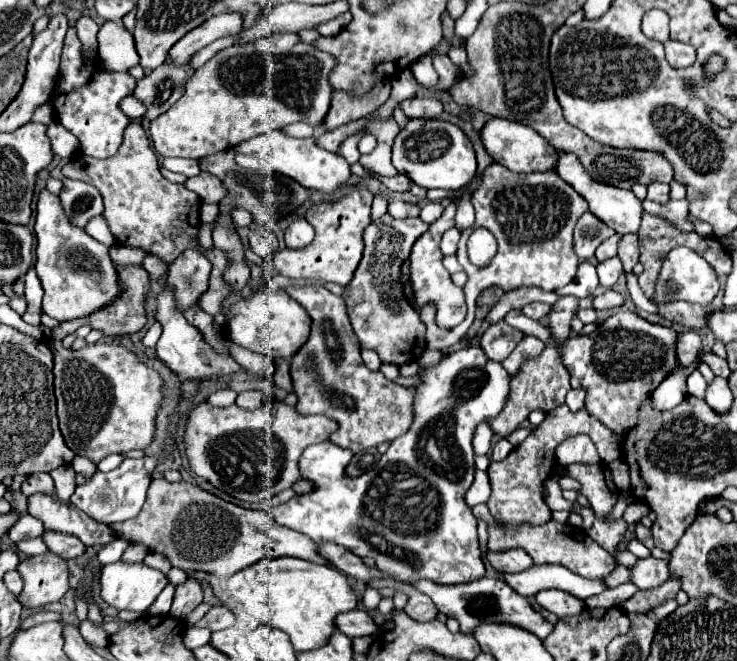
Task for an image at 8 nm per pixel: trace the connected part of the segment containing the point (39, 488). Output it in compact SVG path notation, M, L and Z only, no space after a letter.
M32 474L22 482L22 494L30 496L34 492L52 494L54 492L54 480L50 474Z

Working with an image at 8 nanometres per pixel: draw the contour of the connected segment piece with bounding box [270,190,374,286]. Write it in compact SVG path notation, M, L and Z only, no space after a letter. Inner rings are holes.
M356 190L342 198L336 204L318 204L314 206L308 214L306 220L314 226L316 238L308 248L302 248L300 252L290 252L290 250L280 250L270 258L270 268L286 278L294 280L316 280L316 282L336 282L340 286L346 286L354 270L360 264L364 242L362 242L362 232L370 224L370 204L372 204L372 194L368 190Z

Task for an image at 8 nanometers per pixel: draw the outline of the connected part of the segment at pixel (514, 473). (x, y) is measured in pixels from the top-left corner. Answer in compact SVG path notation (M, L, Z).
M562 404L554 410L550 410L546 414L546 420L538 428L534 428L534 432L520 446L516 446L508 454L508 458L504 458L500 462L490 462L490 466L488 466L488 478L490 478L490 488L492 488L492 494L488 500L488 510L498 524L502 524L506 528L516 528L520 524L540 526L540 524L552 520L552 512L542 500L542 482L556 468L556 458L554 458L556 446L562 440L566 440L568 436L574 436L578 432L588 434L592 438L604 464L610 464L620 458L620 446L616 444L616 440L612 440L614 432L604 428L604 424L600 424L586 408L572 412L566 404Z

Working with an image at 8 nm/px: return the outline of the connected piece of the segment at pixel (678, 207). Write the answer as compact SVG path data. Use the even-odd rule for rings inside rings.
M644 200L642 202L644 210L656 216L666 218L670 224L674 224L680 230L692 230L692 224L686 220L688 216L688 200L670 200L668 204L656 204L652 200Z

